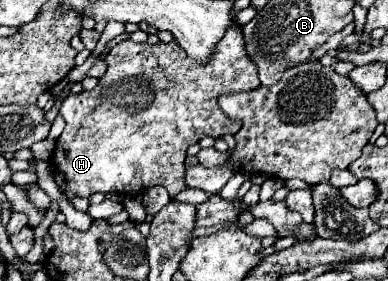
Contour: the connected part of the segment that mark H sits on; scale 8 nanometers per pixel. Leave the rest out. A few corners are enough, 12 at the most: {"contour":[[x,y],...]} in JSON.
{"contour":[[231,24],[201,64],[119,42],[67,94],[67,198],[175,198],[185,152],[237,134],[217,96],[259,86]]}

